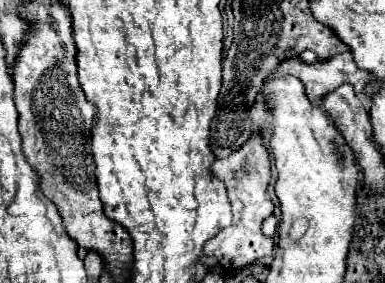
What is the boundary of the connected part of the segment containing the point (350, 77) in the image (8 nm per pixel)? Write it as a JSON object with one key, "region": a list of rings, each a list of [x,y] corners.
{"region":[[[350,52],[336,54],[326,62],[314,62],[306,64],[302,58],[286,58],[280,62],[280,66],[274,72],[276,78],[282,76],[296,76],[304,84],[304,92],[312,106],[320,106],[324,96],[330,94],[330,90],[336,90],[336,86],[350,84],[356,92],[362,92],[368,84],[368,72],[360,70]]]}

